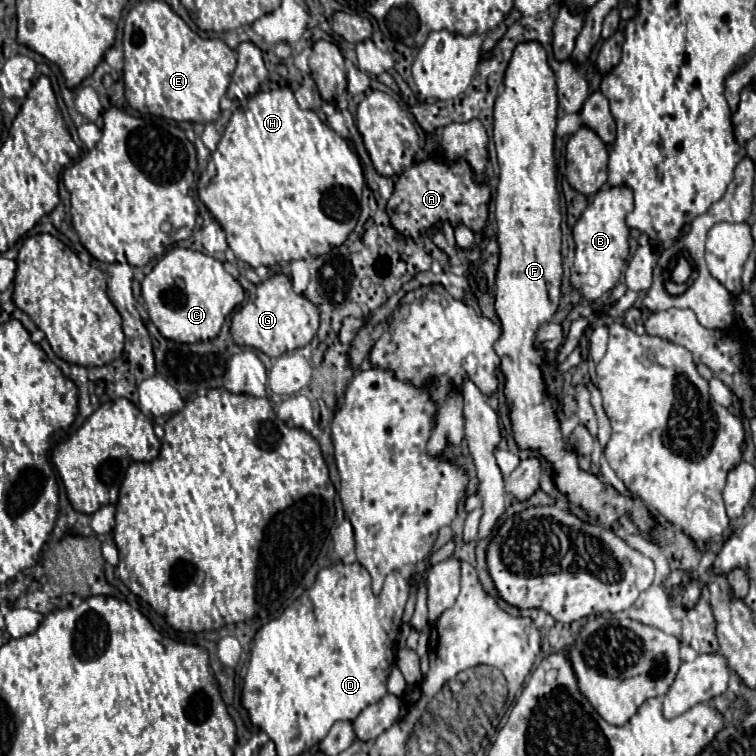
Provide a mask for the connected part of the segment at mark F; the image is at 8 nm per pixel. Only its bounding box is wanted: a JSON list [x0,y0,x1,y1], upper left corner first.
[494,42,654,532]

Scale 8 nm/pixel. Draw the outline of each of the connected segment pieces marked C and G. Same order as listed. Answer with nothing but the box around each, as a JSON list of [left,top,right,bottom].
[[142,246,244,344],[230,274,318,358]]

